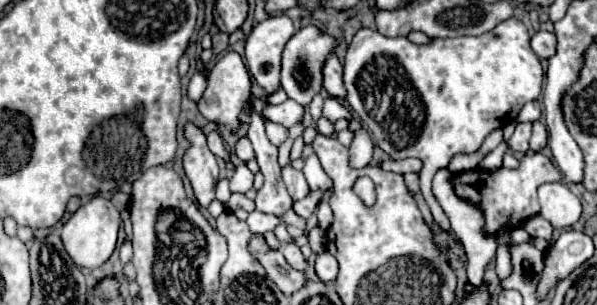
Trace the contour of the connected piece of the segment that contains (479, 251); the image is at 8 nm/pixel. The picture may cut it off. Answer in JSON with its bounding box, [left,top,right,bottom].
[433,168,497,286]

